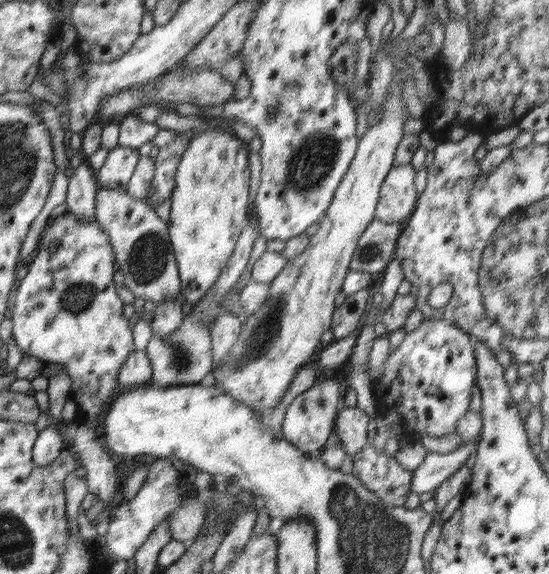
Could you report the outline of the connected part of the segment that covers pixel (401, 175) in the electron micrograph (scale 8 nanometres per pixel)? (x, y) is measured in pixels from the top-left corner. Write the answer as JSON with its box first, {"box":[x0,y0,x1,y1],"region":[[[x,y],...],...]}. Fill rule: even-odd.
{"box":[375,162,418,223],"region":[[[410,162],[392,167],[379,190],[375,218],[385,223],[400,223],[415,209],[418,192],[415,189],[416,171]]]}

